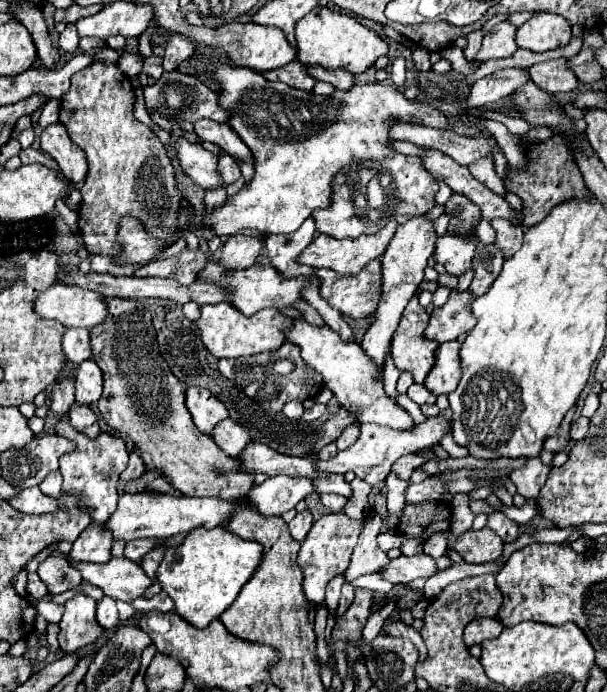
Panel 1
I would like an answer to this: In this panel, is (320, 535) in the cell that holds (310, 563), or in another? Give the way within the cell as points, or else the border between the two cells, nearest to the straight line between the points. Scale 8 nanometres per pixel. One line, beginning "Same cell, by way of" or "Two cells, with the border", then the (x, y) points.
Same cell, by way of (313, 562)

